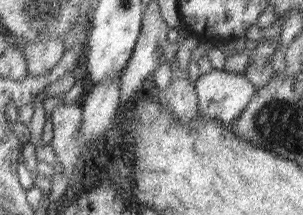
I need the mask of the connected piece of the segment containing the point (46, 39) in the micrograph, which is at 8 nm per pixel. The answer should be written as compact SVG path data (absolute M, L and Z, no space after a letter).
M54 33L42 34L30 45L20 45L27 57L30 76L52 71L67 53L65 43L54 38Z

